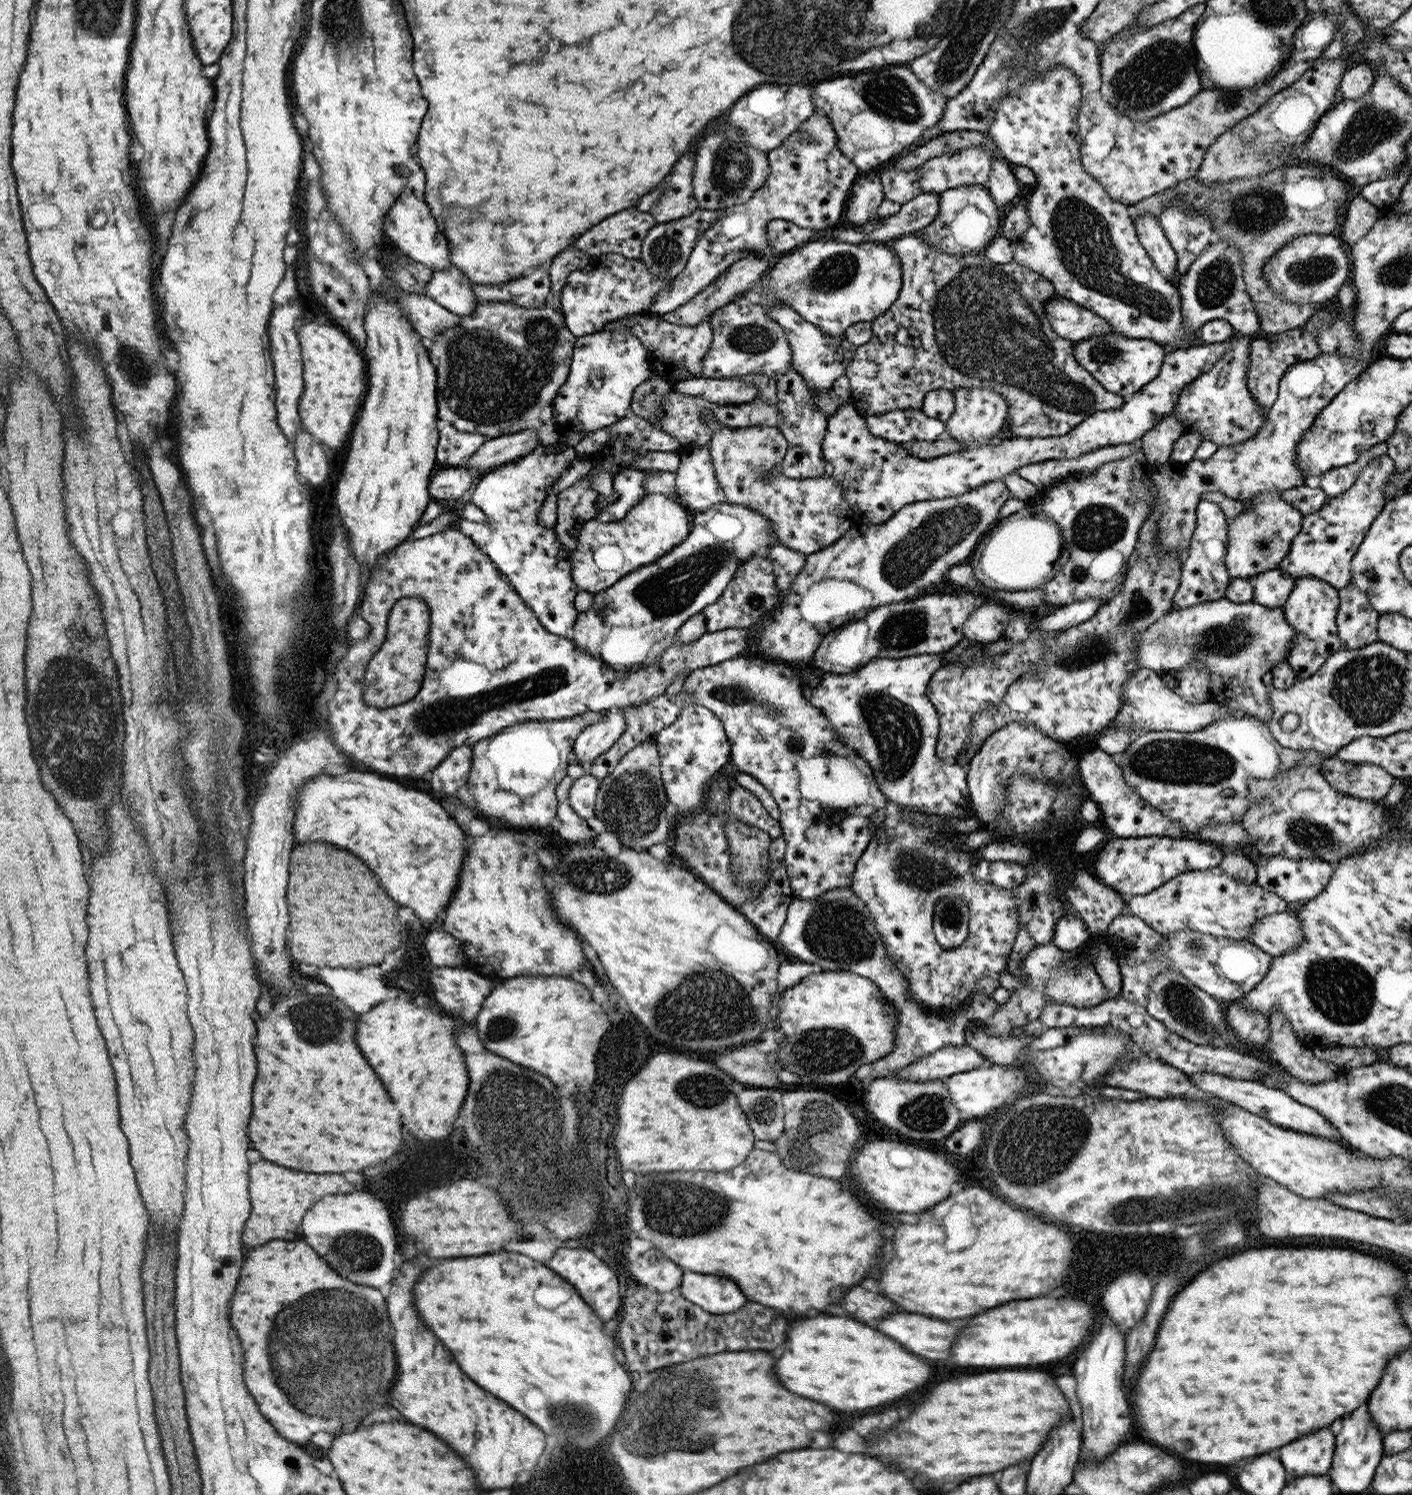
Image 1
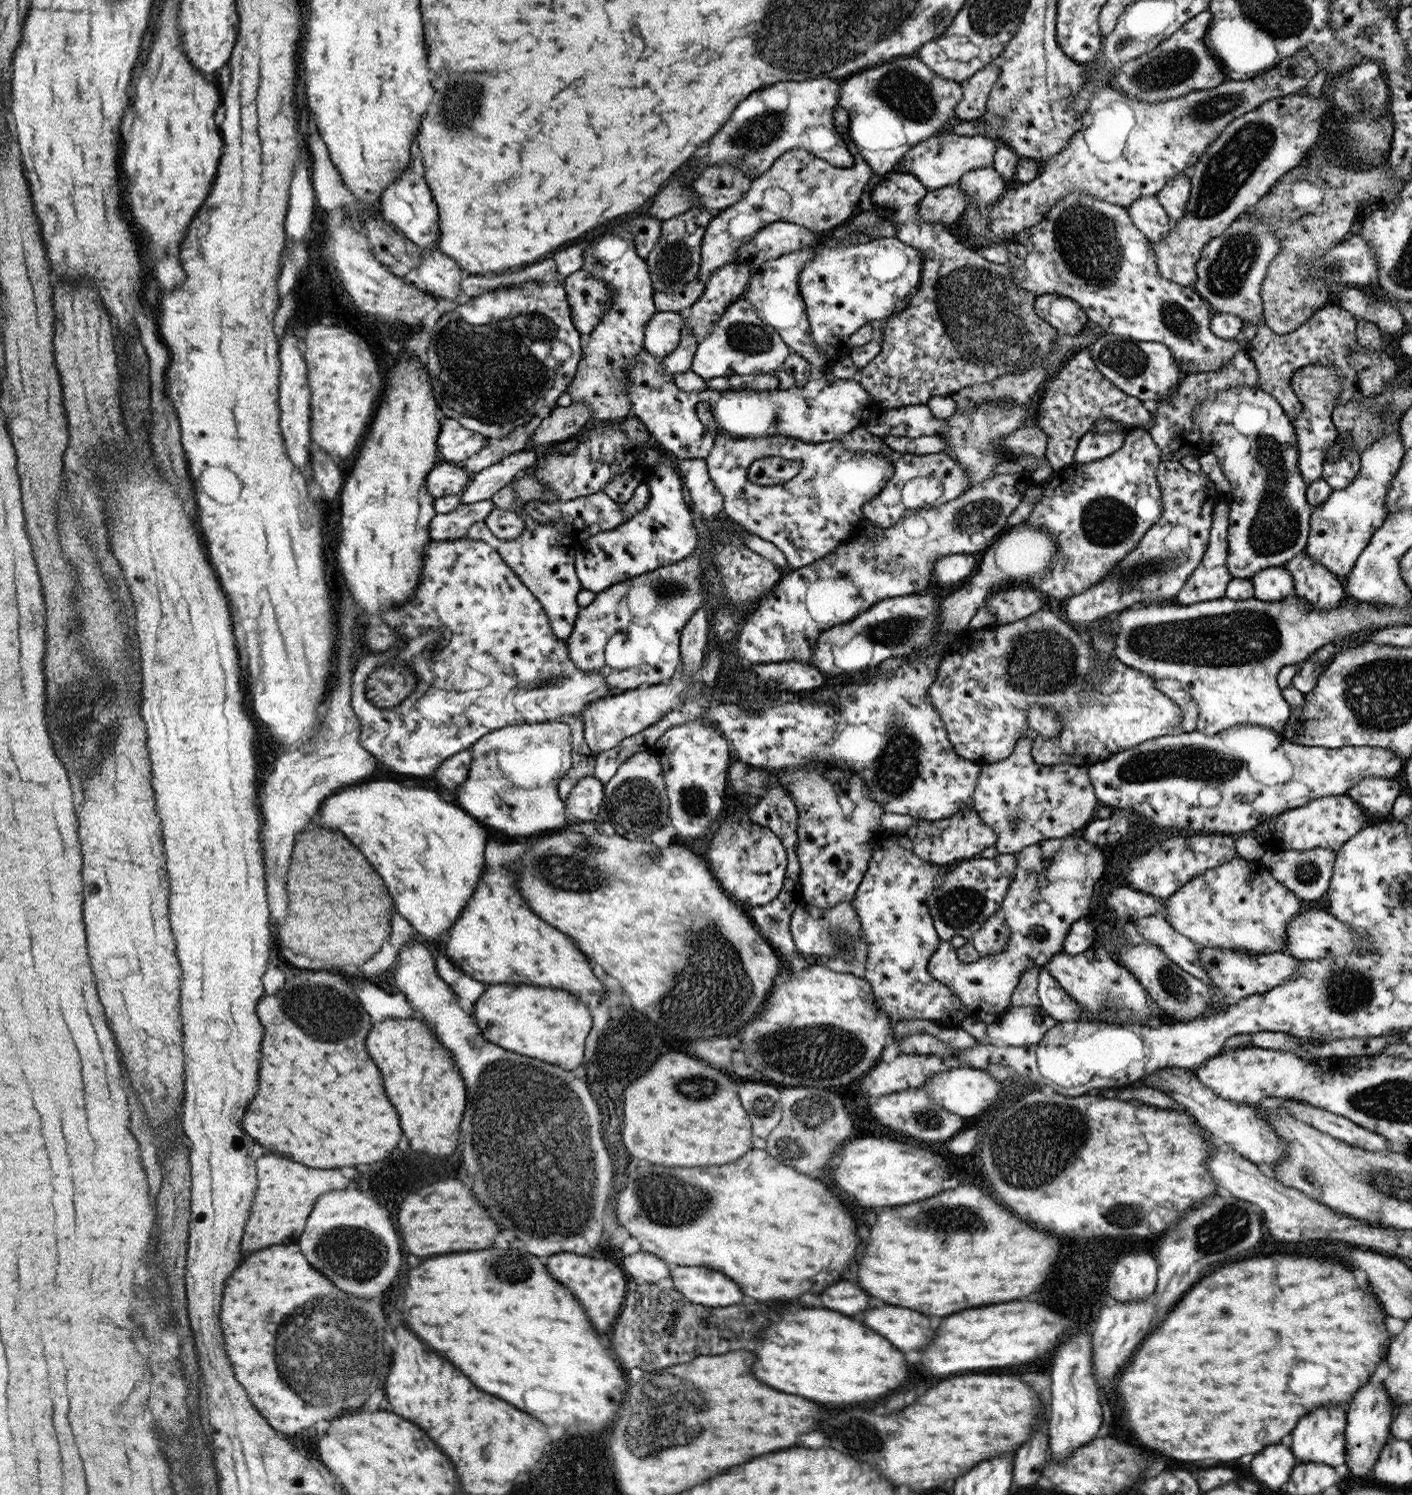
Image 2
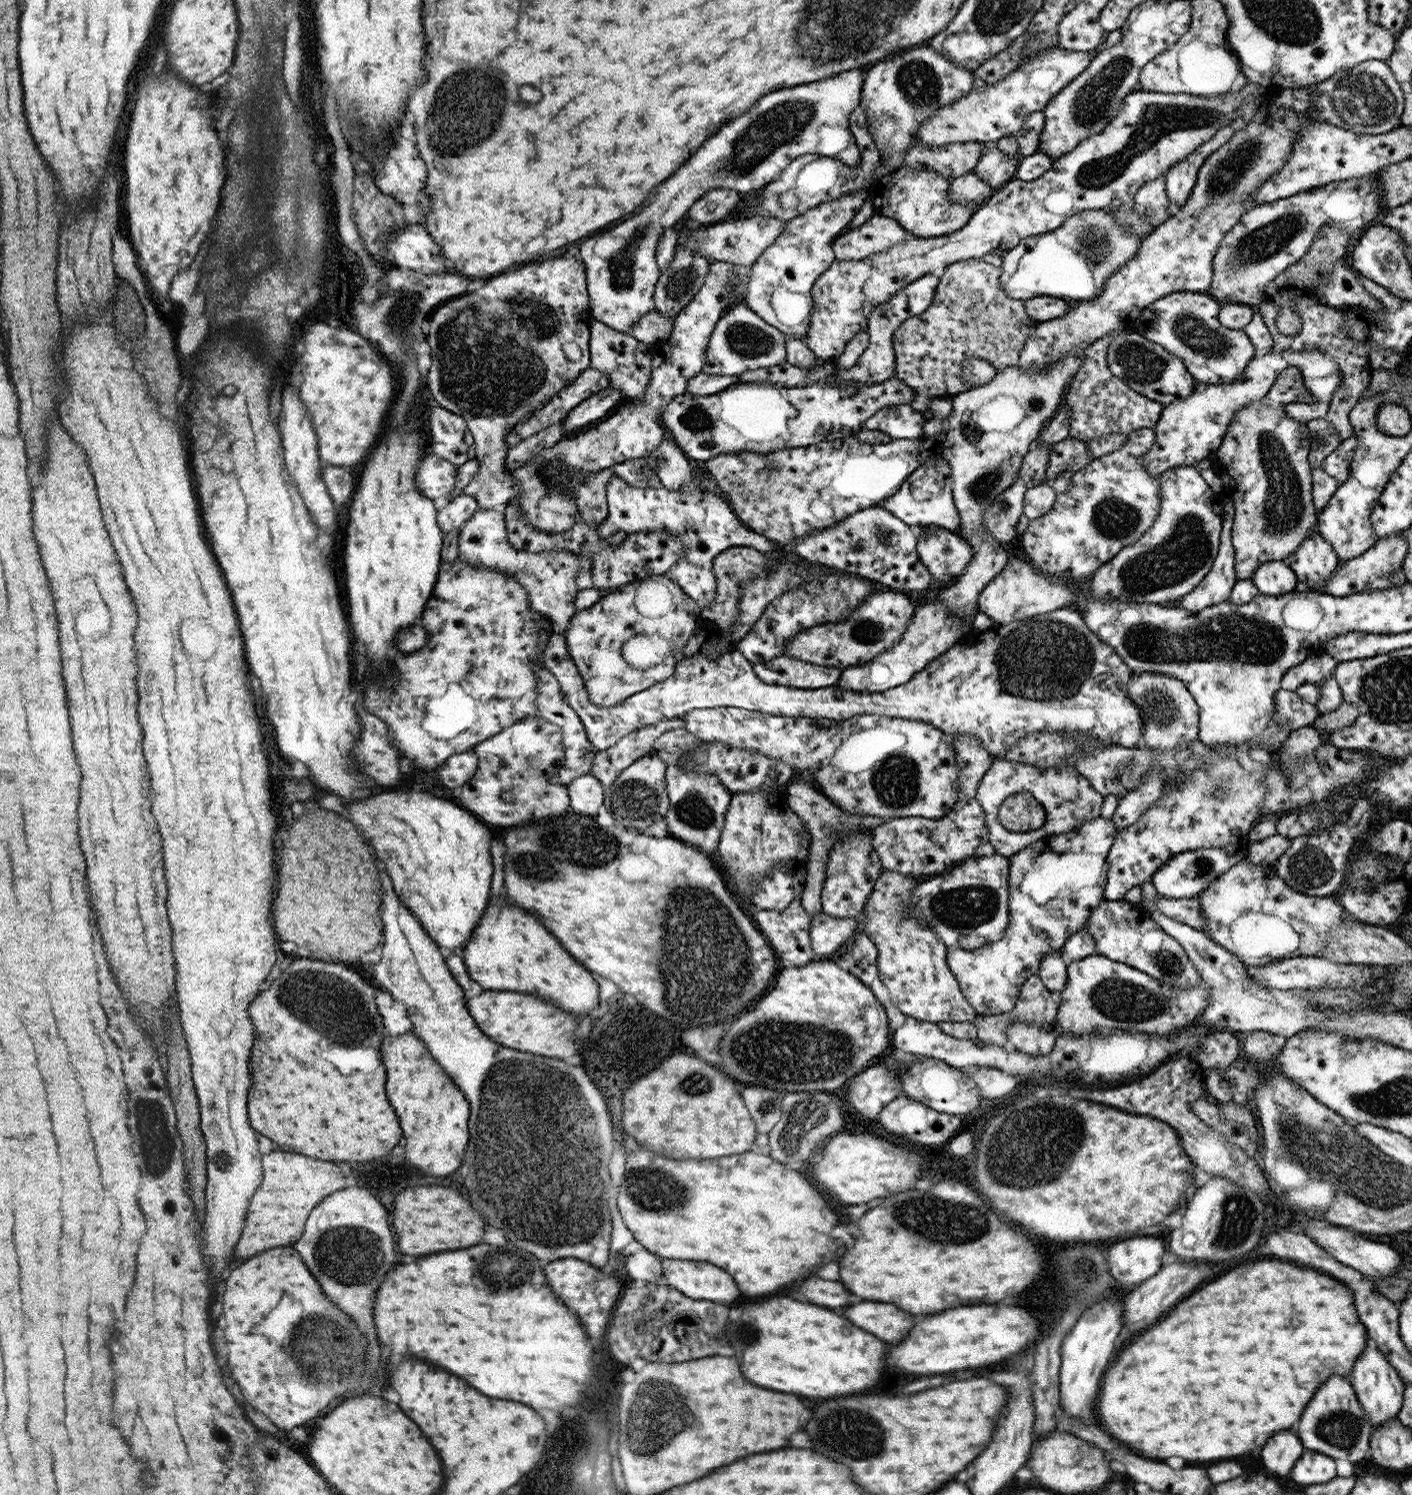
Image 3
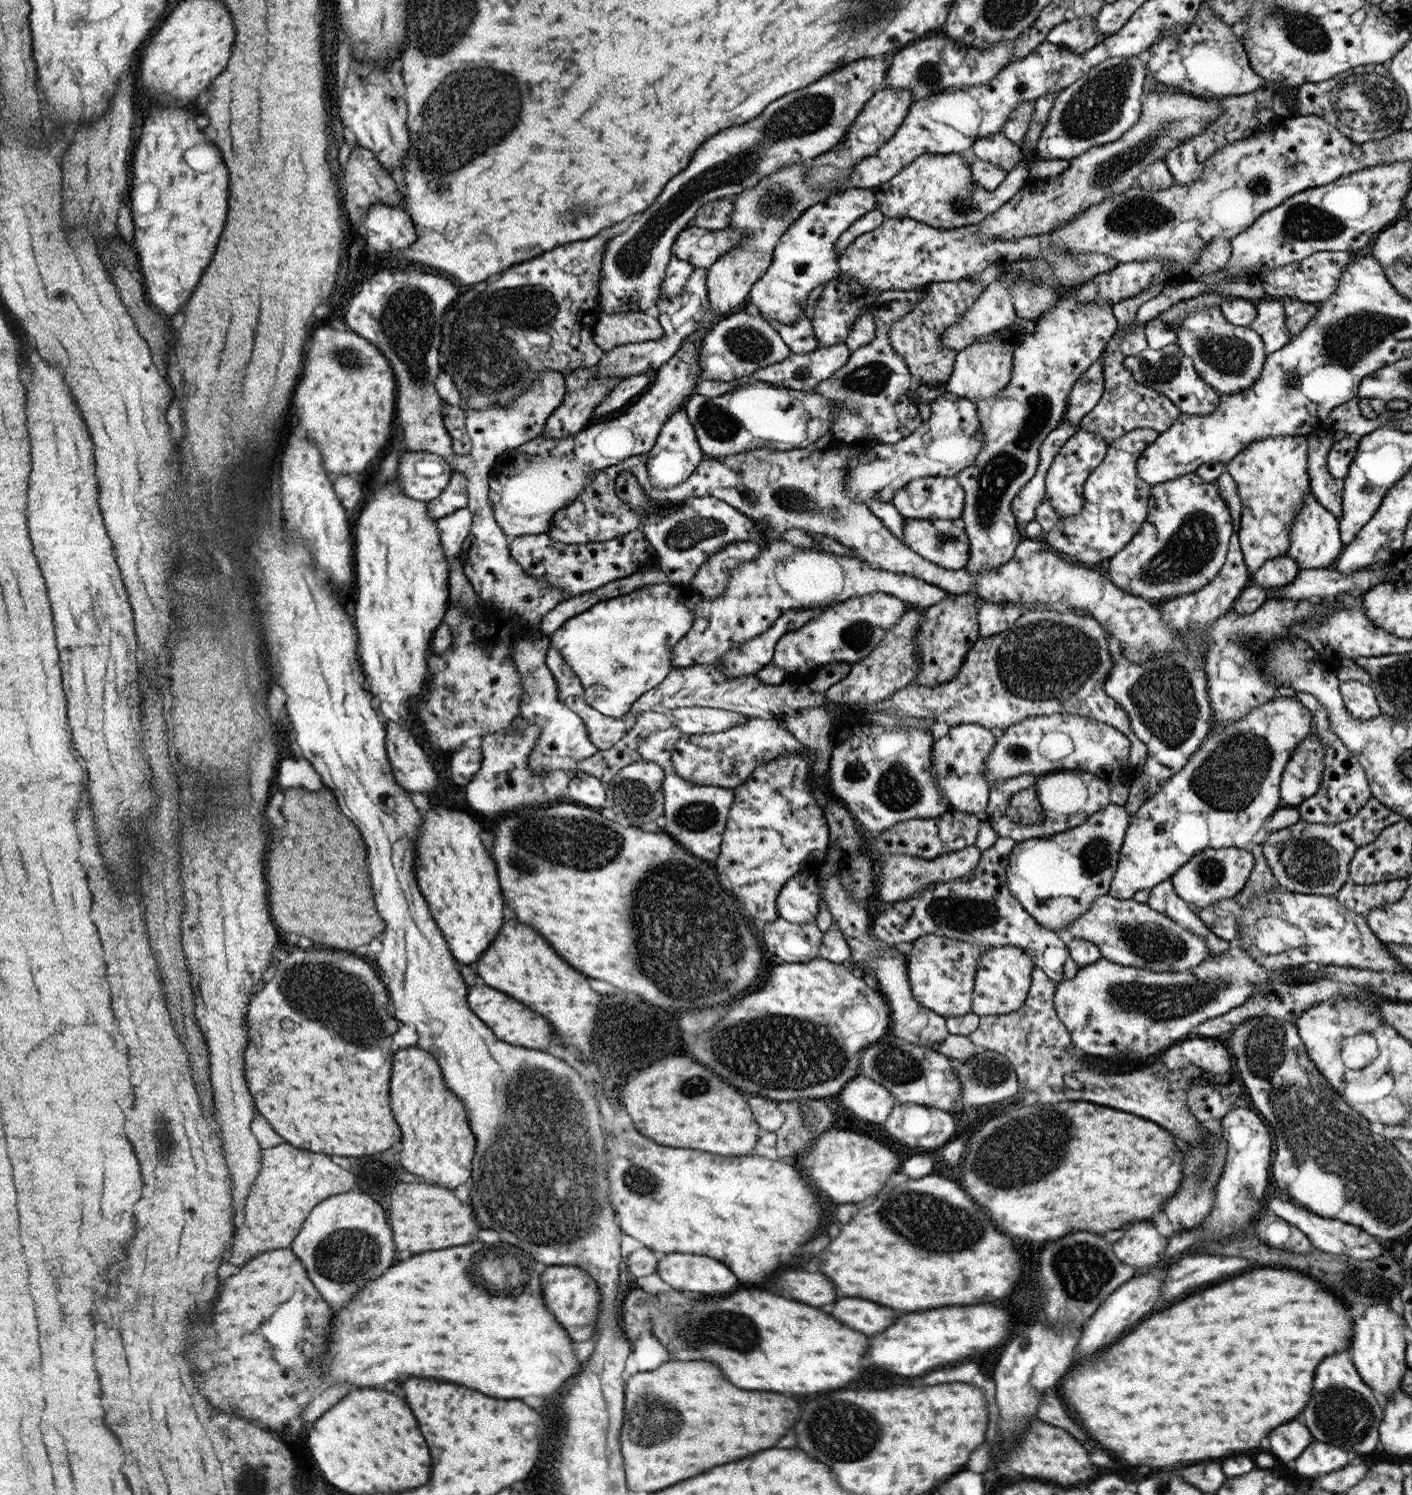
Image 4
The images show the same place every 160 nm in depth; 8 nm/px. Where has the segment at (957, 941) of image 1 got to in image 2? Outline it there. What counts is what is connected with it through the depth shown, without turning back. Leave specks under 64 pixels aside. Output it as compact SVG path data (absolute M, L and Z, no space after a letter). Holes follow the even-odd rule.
M1000 853L993 859L979 855L953 865L945 876L945 884L934 890L929 898L930 912L940 940L949 942L954 936L974 939L974 934L1001 908L1009 886L1016 877L1017 865L1014 853Z

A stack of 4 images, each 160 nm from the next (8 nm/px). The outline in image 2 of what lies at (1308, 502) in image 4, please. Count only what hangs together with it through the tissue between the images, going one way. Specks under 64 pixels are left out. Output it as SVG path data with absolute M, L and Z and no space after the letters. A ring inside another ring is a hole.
M1305 550L1292 558L1292 560L1289 560L1284 567L1292 576L1295 589L1294 594L1298 598L1309 602L1314 607L1314 610L1336 608L1347 596L1344 583L1338 580L1336 574L1332 574L1323 564L1310 558Z

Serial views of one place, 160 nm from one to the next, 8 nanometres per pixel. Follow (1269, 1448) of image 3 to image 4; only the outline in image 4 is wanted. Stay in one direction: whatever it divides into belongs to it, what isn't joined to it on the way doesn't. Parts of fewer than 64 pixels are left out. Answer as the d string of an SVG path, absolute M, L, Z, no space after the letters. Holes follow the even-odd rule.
M1288 1422L1278 1426L1270 1434L1270 1453L1282 1463L1291 1465L1314 1441L1310 1431L1300 1422Z

